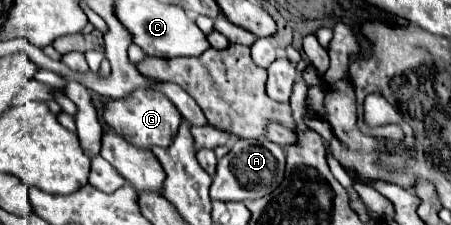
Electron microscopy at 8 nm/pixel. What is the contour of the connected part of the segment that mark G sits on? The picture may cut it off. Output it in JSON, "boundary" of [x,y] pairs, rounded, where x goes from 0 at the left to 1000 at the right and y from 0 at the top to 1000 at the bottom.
{"boundary":[[[299,400],[277,436],[259,436],[233,471],[228,524],[237,560],[259,578],[259,596],[273,596],[277,622],[308,658],[335,658],[335,649],[375,649],[384,604],[392,596],[392,560],[401,542],[397,489],[379,462],[370,427],[344,400]]]}

